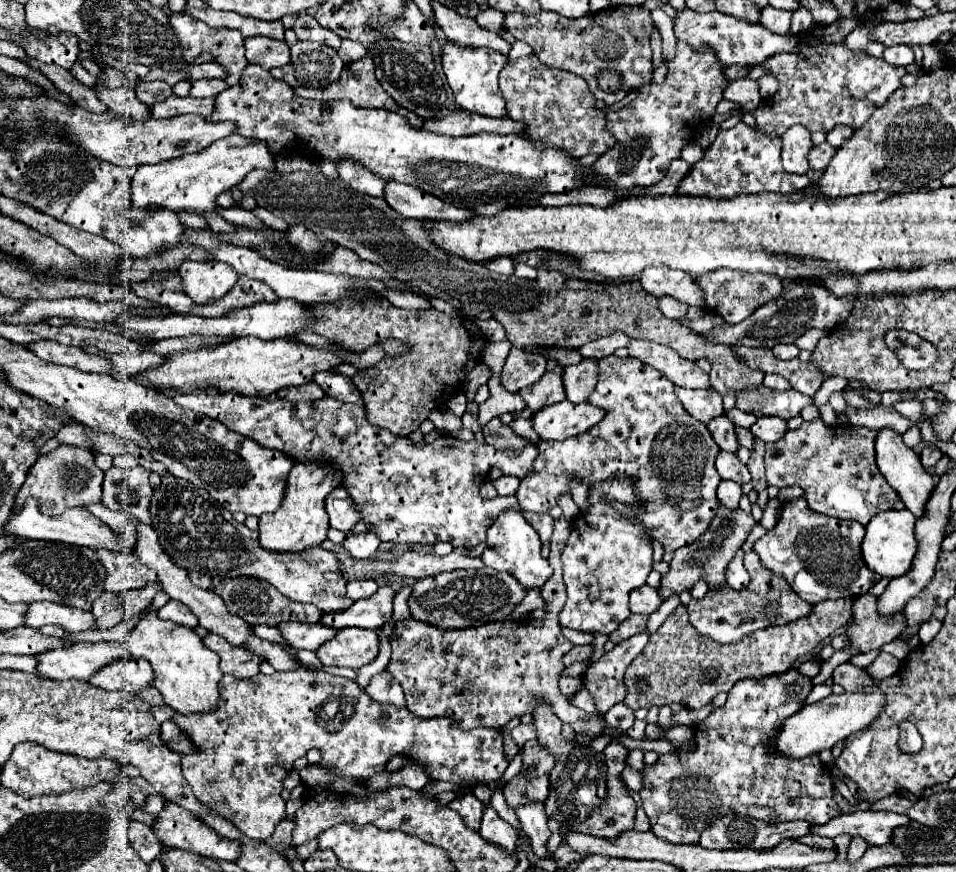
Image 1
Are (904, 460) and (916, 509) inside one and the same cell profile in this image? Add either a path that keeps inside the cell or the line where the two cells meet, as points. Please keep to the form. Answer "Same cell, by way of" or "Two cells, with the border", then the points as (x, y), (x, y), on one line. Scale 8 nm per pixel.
Same cell, by way of (910, 500)

